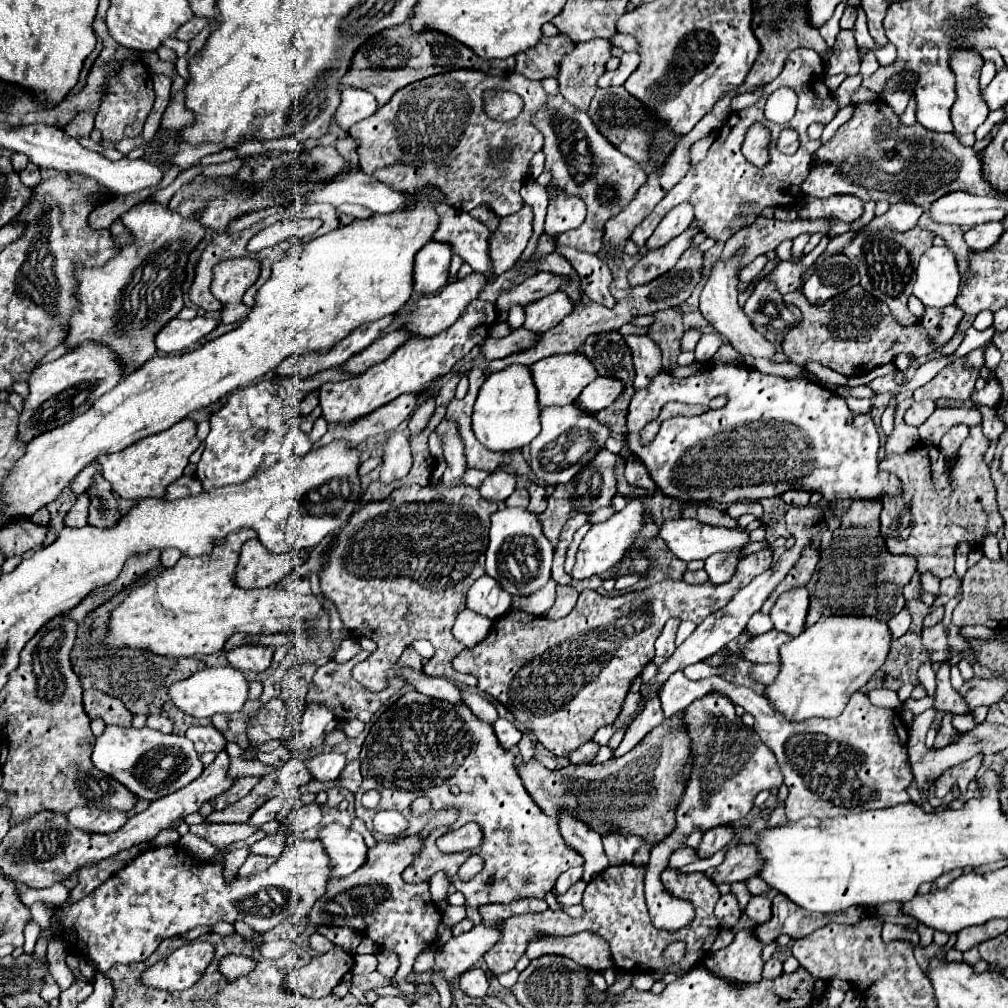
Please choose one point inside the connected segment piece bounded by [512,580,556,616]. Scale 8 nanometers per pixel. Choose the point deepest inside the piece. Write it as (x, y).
(540, 603)

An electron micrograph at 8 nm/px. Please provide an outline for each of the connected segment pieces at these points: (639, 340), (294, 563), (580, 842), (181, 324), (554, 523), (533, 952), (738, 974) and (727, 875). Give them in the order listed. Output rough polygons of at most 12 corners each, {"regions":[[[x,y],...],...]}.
{"regions":[[[628,336],[634,390],[664,372],[662,350],[650,336]],[[256,538],[242,544],[236,582],[278,584],[308,550],[272,554]],[[562,814],[564,840],[584,858],[584,882],[610,866],[602,838]],[[174,318],[156,334],[166,354],[182,352],[212,332],[216,320]],[[616,456],[598,458],[566,486],[556,486],[538,514],[554,548],[568,518],[612,502]],[[590,931],[538,936],[526,958],[564,954],[596,972],[614,966],[606,940]],[[740,930],[712,952],[708,970],[732,982],[762,978],[762,940]],[[754,844],[732,846],[712,882],[734,884],[758,874]]]}

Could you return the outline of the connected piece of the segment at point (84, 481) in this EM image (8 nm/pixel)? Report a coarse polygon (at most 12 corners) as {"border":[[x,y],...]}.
{"border":[[94,462],[86,466],[82,474],[70,482],[76,494],[92,484],[96,472],[100,472],[100,464]]}

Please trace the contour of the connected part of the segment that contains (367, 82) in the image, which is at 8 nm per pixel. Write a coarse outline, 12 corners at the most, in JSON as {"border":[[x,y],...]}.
{"border":[[412,18],[368,38],[342,86],[378,106],[410,82],[454,68],[514,70],[514,58],[482,60]]}

